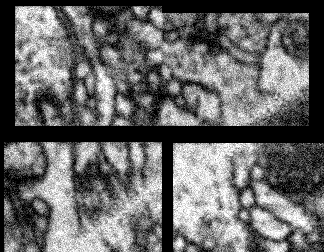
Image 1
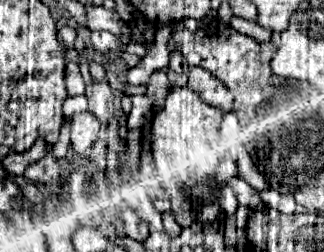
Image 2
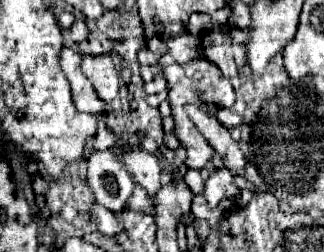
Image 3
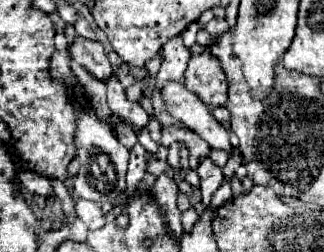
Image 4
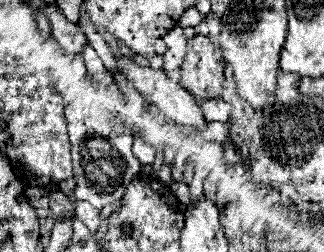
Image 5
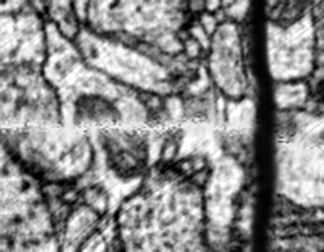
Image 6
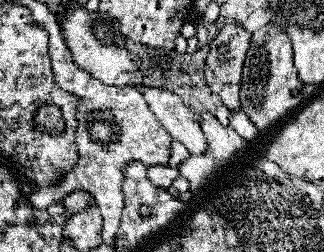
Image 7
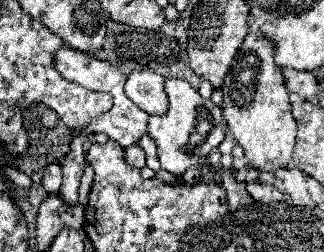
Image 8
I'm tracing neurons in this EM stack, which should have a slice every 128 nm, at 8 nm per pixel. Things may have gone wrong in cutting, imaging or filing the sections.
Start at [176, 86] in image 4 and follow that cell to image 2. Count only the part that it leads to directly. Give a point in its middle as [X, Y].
[247, 169]

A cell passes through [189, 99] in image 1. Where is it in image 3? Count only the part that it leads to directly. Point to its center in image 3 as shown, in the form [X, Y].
[207, 81]

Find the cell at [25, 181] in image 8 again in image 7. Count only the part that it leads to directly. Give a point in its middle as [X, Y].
[139, 137]

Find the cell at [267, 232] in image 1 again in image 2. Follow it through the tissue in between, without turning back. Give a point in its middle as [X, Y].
[247, 196]

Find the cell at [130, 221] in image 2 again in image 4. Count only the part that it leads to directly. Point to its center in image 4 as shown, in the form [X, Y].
[90, 213]

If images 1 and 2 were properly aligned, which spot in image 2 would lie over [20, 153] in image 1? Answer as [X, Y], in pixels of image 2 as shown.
[14, 137]

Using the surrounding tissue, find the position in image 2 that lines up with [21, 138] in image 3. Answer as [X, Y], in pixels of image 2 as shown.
[14, 141]

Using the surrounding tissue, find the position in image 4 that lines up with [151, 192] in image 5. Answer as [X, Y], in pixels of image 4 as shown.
[145, 187]

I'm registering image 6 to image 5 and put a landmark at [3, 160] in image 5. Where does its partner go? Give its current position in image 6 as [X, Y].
[19, 155]

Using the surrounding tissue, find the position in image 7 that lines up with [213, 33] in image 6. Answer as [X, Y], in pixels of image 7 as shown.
[211, 50]

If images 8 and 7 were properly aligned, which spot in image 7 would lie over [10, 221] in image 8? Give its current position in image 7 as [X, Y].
[27, 236]

